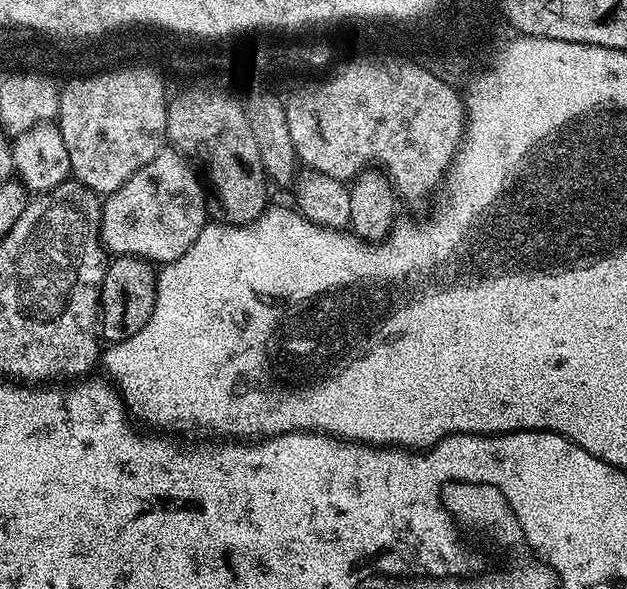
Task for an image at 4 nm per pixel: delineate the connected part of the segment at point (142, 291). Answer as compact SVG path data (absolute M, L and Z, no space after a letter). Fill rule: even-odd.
M117 256L105 267L98 332L109 345L120 344L146 326L156 301L157 275L157 269L149 261L137 256Z

